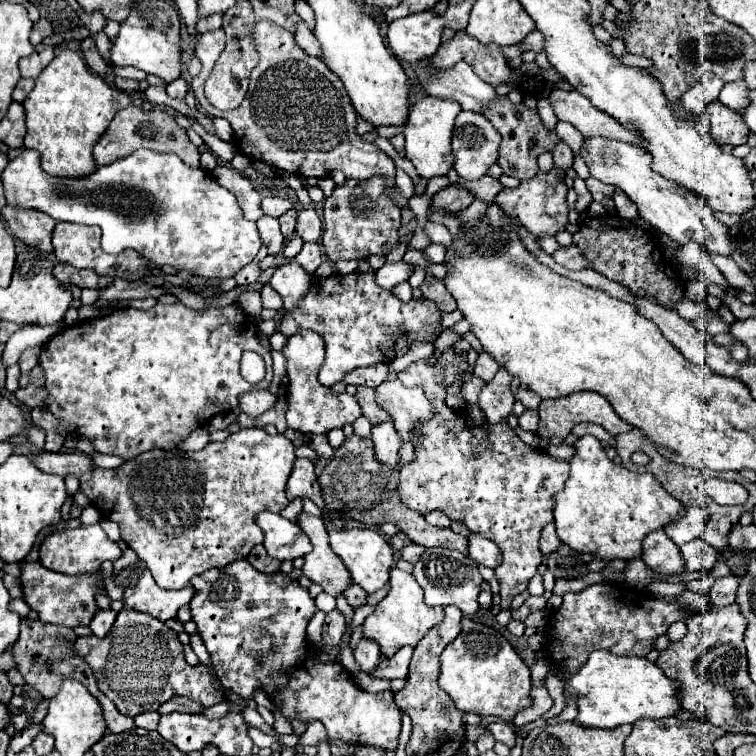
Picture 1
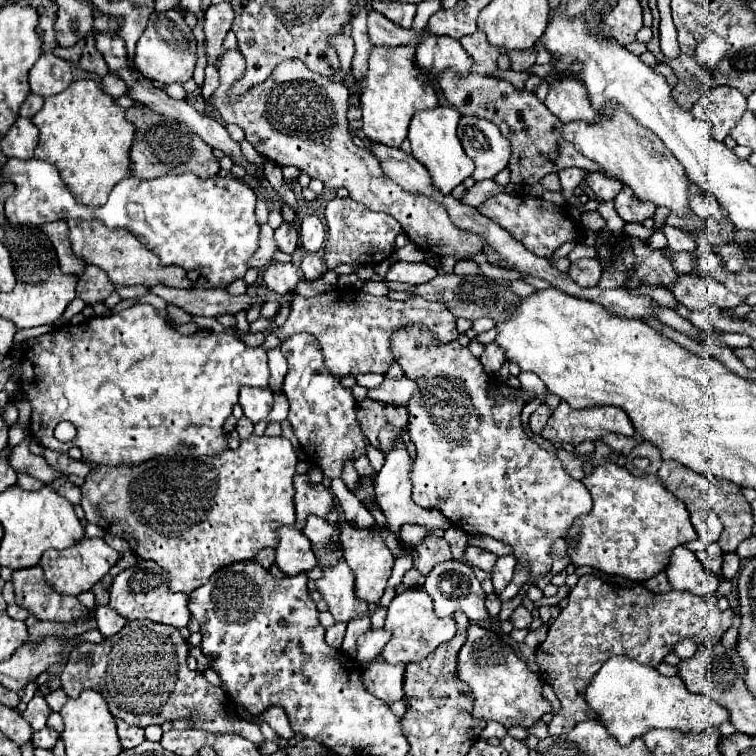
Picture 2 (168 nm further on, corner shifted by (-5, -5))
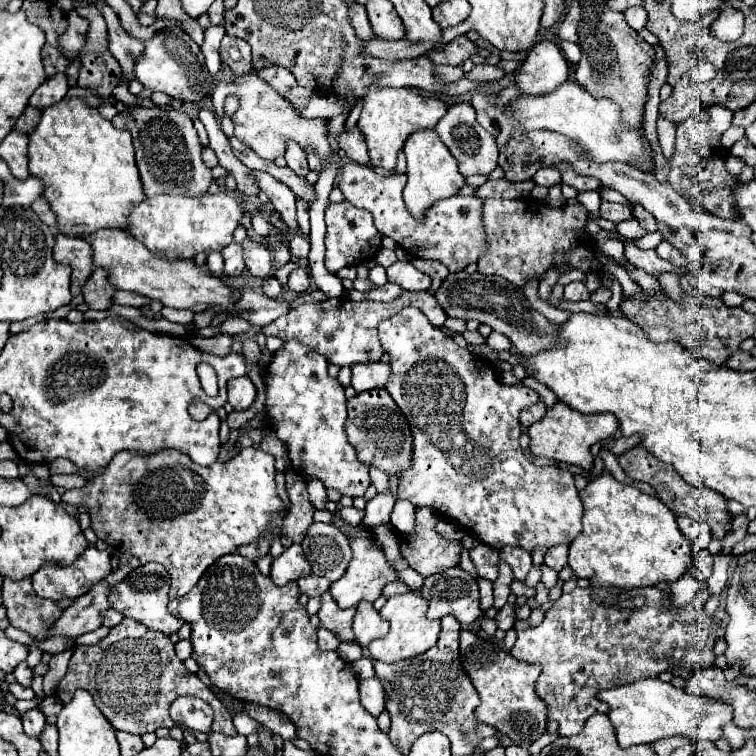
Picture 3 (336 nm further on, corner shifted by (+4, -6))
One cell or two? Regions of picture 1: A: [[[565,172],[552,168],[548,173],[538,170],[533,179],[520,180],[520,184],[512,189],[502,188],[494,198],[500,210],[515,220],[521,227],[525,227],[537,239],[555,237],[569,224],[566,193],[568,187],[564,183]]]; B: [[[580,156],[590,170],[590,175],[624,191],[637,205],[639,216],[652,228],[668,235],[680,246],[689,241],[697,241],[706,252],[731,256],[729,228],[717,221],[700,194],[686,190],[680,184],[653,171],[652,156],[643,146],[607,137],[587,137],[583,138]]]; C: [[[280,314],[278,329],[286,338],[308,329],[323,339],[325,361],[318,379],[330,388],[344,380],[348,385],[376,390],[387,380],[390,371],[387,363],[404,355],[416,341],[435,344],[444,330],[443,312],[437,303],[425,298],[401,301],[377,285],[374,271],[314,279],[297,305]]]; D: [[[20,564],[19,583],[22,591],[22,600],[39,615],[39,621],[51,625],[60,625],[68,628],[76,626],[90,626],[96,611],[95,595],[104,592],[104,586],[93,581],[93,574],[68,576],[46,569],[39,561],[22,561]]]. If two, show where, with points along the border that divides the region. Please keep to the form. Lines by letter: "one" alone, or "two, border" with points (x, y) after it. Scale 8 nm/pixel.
A: one
B: one
C: two, border (386, 364), (376, 362), (350, 370), (343, 379)
D: one

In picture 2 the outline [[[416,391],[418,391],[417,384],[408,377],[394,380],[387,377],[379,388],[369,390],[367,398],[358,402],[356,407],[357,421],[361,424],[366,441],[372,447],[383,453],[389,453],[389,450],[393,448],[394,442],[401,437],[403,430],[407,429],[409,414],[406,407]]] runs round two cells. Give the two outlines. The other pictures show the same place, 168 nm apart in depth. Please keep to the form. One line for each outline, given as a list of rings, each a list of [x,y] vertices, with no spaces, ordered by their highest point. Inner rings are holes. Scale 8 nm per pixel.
[[[387,377],[379,388],[369,390],[367,397],[382,404],[407,407],[416,391],[418,391],[417,384],[408,377],[394,380]]]
[[[367,397],[358,402],[356,417],[366,441],[381,452],[389,453],[407,429],[409,414],[406,407],[382,404]]]

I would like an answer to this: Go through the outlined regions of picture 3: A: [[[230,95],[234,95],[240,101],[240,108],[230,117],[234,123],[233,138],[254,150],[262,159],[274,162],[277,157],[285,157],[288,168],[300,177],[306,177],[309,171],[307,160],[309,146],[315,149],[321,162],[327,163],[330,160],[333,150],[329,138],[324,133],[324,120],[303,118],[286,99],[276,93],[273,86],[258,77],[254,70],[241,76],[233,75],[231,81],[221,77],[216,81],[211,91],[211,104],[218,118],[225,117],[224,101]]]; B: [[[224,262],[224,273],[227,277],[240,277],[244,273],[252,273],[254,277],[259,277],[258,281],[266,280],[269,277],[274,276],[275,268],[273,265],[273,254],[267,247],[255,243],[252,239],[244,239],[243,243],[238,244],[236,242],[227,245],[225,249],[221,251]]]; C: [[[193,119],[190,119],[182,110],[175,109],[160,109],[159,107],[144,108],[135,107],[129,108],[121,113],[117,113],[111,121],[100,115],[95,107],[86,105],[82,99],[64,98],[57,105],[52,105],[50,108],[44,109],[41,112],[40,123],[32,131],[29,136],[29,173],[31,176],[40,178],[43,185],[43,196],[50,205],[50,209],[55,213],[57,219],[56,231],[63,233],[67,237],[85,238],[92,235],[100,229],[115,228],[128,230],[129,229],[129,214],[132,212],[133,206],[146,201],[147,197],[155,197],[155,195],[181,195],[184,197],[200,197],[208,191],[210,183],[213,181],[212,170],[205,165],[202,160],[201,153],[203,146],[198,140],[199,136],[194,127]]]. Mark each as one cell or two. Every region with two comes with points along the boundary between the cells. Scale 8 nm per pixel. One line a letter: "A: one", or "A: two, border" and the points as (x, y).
A: two, border (306, 152), (296, 141), (290, 139), (285, 144), (284, 156)
B: two, border (241, 243), (243, 258), (246, 272)
C: two, border (111, 121), (115, 127), (124, 128), (130, 134), (141, 185), (143, 192), (147, 196)

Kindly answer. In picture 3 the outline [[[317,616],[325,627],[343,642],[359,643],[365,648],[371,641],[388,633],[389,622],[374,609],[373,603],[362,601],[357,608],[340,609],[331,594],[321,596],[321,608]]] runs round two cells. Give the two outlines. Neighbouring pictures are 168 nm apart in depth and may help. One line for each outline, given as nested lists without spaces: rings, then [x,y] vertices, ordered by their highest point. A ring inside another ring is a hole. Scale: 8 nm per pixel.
[[[325,592],[321,596],[321,608],[317,616],[321,621],[321,627],[325,627],[343,642],[357,642],[353,632],[353,619],[357,608],[340,609],[331,594]]]
[[[364,600],[357,606],[353,619],[353,632],[361,647],[365,648],[371,641],[384,637],[388,630],[389,622],[374,609],[372,602]]]

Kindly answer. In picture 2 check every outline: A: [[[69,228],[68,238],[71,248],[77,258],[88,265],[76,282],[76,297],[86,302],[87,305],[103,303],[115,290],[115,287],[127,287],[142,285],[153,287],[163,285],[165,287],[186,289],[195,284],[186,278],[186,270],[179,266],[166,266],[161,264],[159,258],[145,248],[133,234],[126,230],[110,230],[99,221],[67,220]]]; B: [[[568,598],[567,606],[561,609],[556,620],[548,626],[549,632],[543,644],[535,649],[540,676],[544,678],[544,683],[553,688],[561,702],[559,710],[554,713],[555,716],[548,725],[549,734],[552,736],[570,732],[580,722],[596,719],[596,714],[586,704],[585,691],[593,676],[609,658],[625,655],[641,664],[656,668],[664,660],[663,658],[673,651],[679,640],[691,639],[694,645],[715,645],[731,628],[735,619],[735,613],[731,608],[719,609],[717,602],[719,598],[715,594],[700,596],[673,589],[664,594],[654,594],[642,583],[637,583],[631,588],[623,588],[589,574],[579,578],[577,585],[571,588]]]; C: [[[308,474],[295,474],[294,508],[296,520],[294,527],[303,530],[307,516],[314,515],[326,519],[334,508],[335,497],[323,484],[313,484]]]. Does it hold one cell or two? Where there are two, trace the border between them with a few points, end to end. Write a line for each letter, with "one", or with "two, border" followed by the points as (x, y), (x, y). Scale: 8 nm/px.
A: two, border (88, 265), (96, 265), (116, 286)
B: one
C: one

